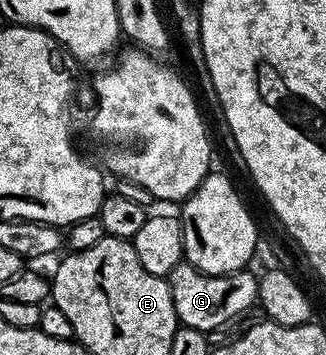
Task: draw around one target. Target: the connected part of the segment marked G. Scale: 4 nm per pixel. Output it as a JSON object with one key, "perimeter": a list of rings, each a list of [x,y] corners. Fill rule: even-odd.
{"perimeter":[[[184,260],[175,264],[175,268],[171,268],[167,276],[167,281],[171,288],[171,300],[175,304],[178,323],[187,328],[208,332],[248,315],[248,310],[258,305],[259,278],[251,271],[252,269],[246,268],[236,270],[234,274],[205,274]]]}

